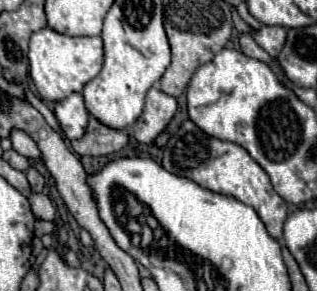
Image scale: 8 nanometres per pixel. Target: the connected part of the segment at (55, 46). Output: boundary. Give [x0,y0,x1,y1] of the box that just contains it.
[29,27,103,101]

